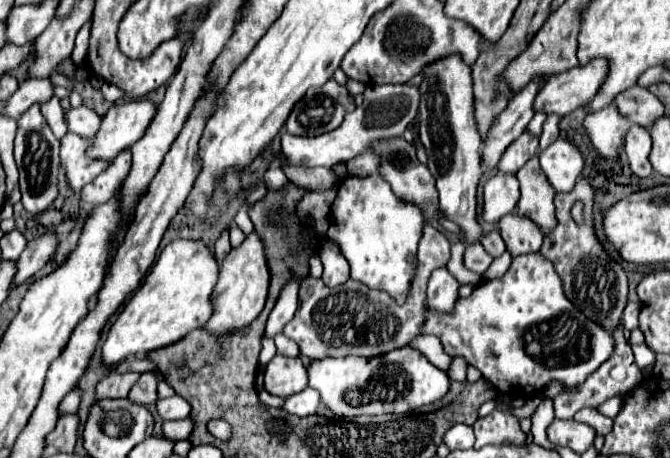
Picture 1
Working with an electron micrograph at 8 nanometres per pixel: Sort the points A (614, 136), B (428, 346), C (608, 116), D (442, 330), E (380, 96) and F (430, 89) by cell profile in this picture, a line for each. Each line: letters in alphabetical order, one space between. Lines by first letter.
A C
B
D
E
F

